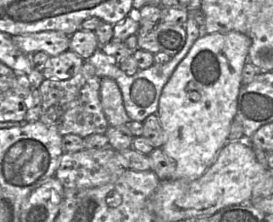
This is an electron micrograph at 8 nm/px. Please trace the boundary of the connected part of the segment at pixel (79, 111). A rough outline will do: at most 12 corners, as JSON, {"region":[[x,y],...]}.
{"region":[[87,61],[45,79],[39,121],[61,136],[105,134],[101,78]]}

